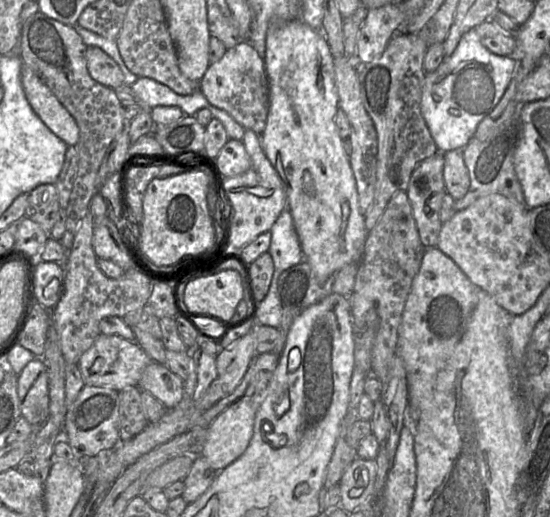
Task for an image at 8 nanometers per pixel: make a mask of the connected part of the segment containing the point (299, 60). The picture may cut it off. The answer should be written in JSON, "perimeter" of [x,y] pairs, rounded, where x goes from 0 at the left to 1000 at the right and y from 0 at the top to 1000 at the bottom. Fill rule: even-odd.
{"perimeter":[[[549,43],[493,44],[478,114],[489,162],[489,209],[482,248],[473,259],[475,282],[516,354],[522,400],[553,501],[578,542],[595,542],[631,511],[653,509],[671,451],[653,402],[644,337],[609,238],[616,197],[602,97],[585,60]],[[555,333],[565,337],[564,354],[551,354]]]}

